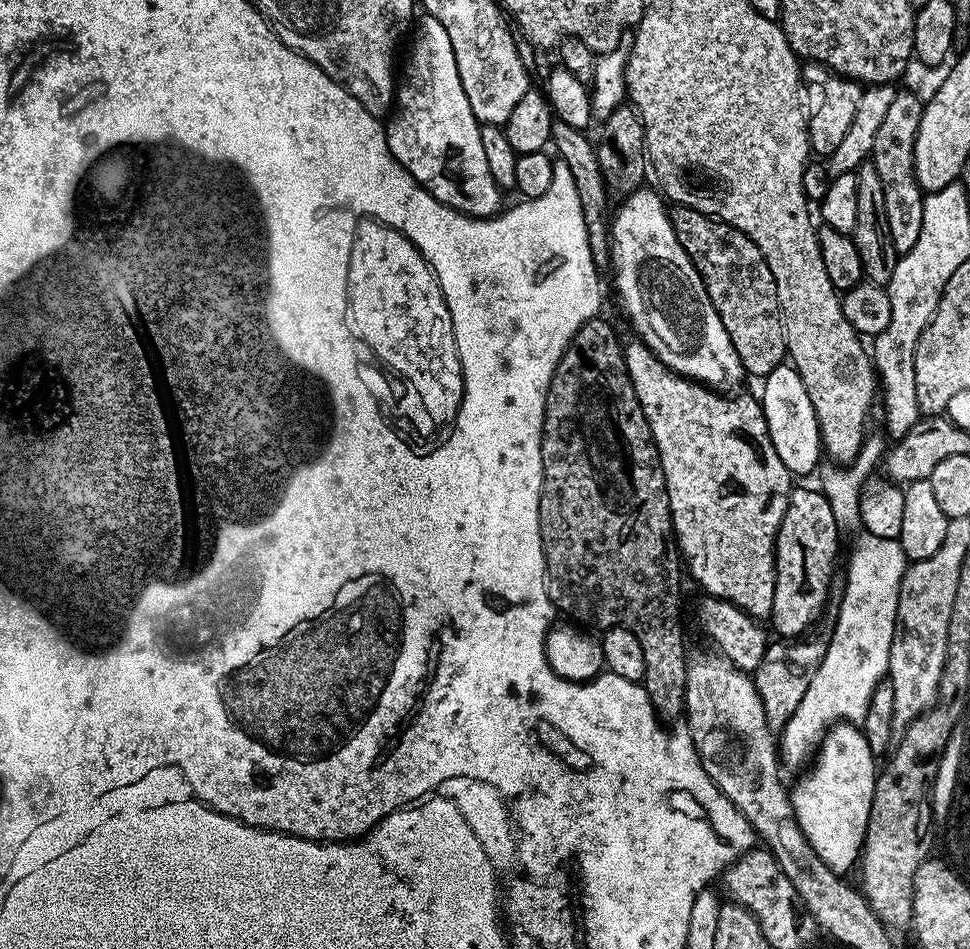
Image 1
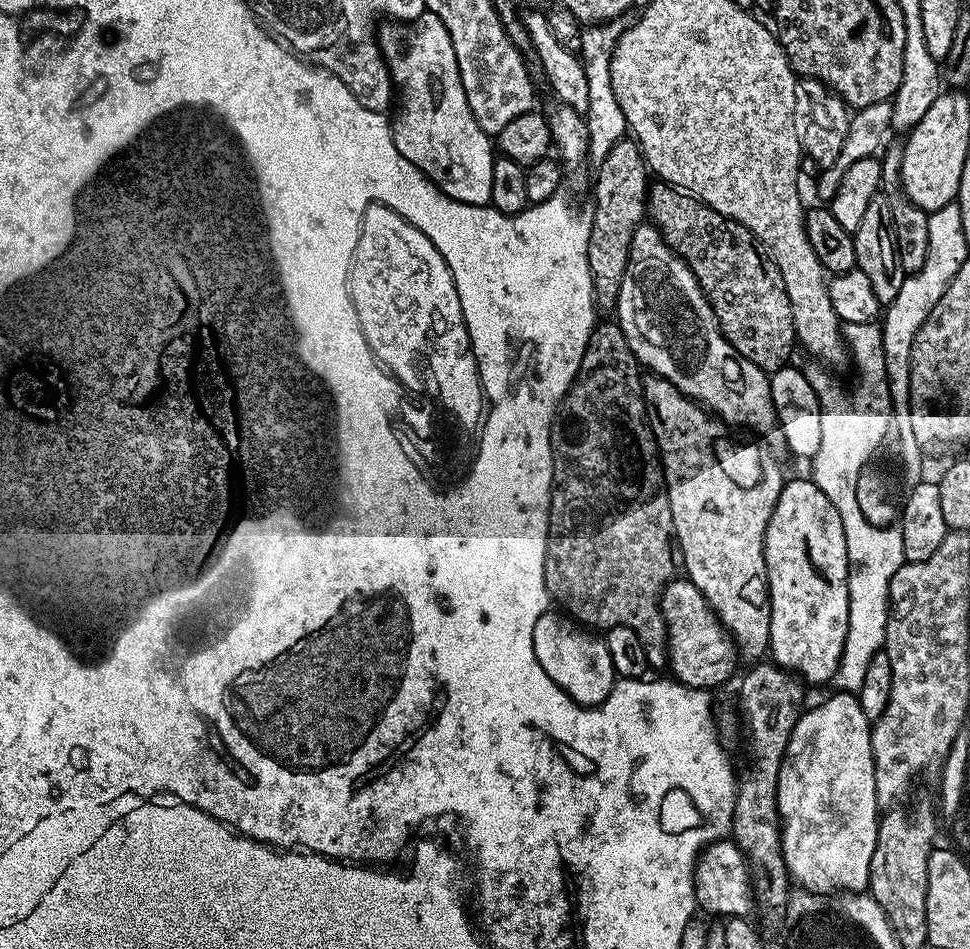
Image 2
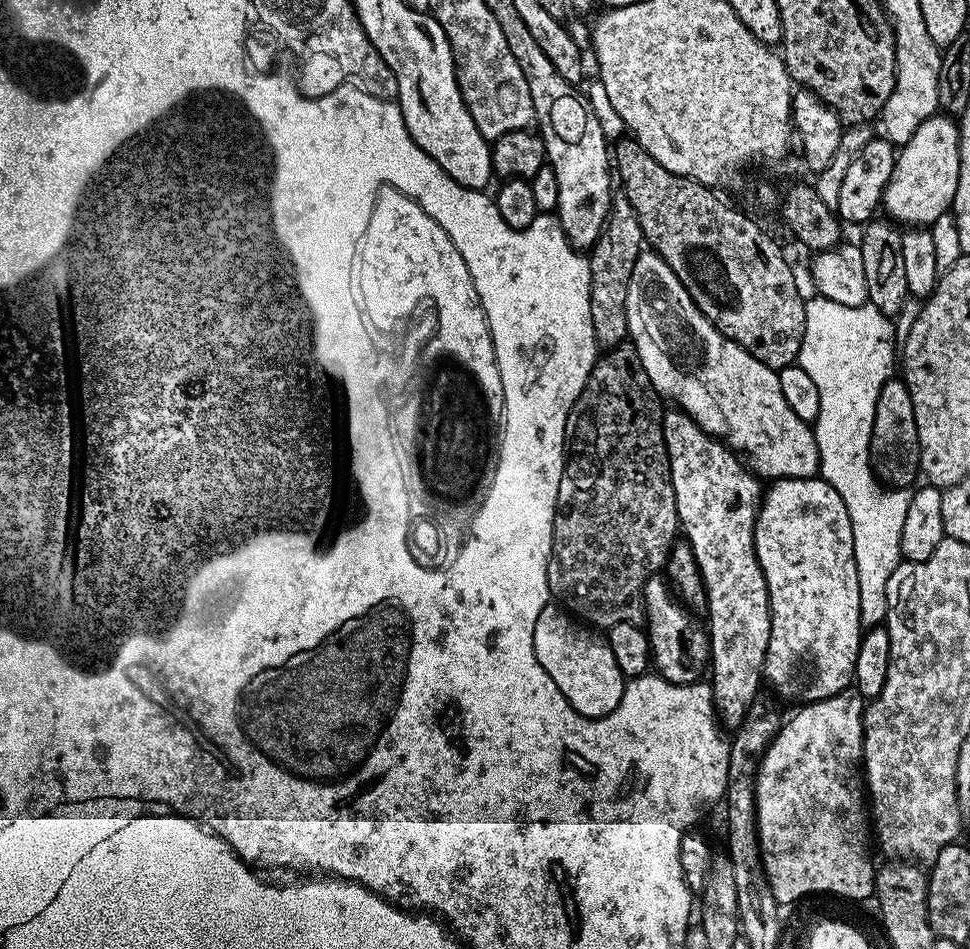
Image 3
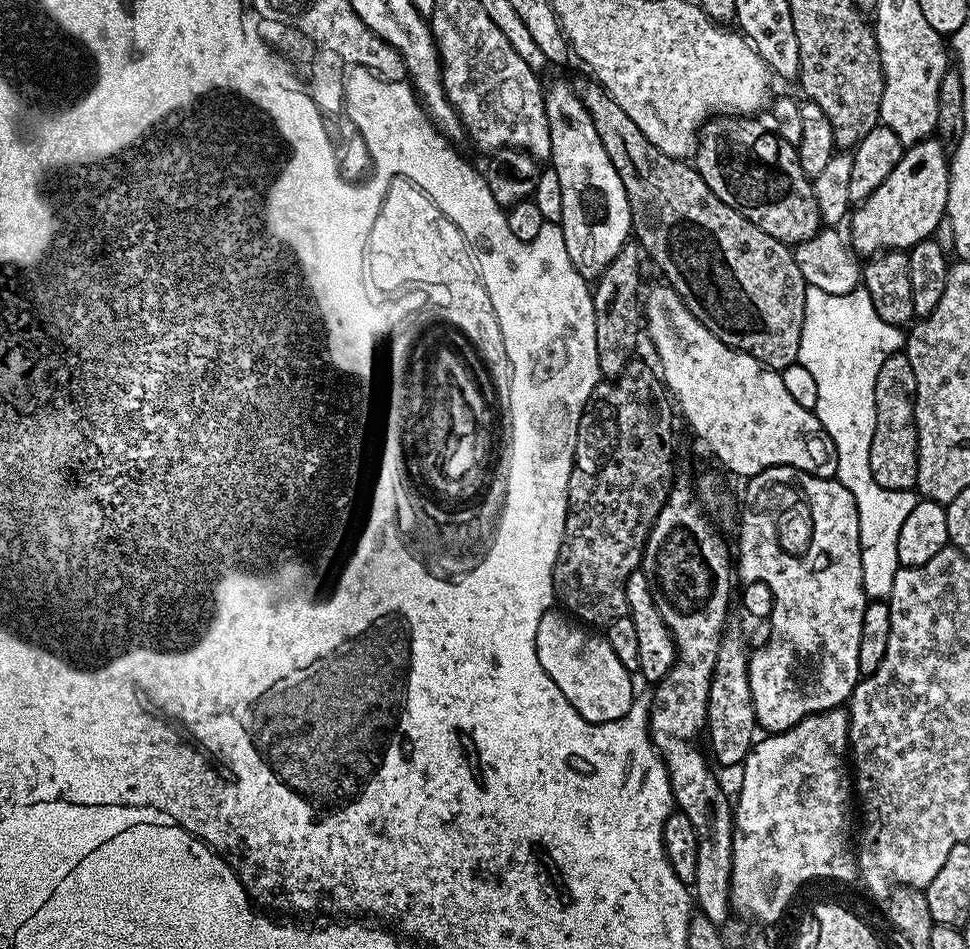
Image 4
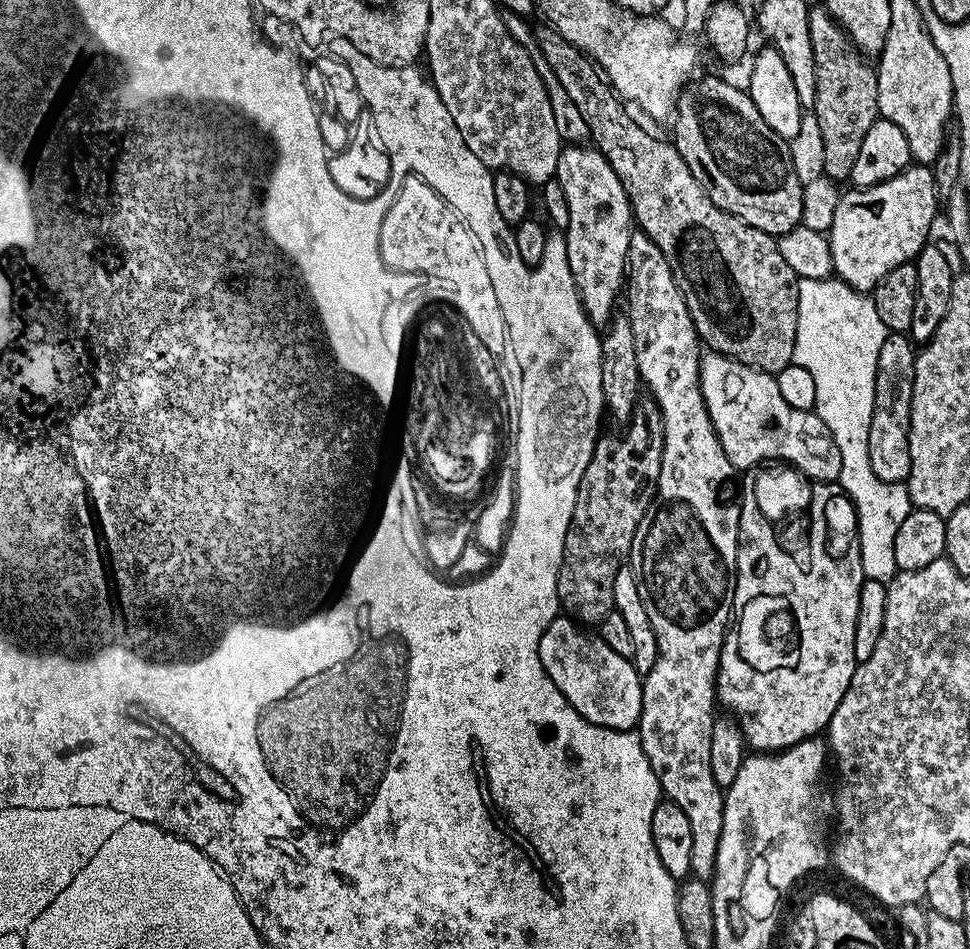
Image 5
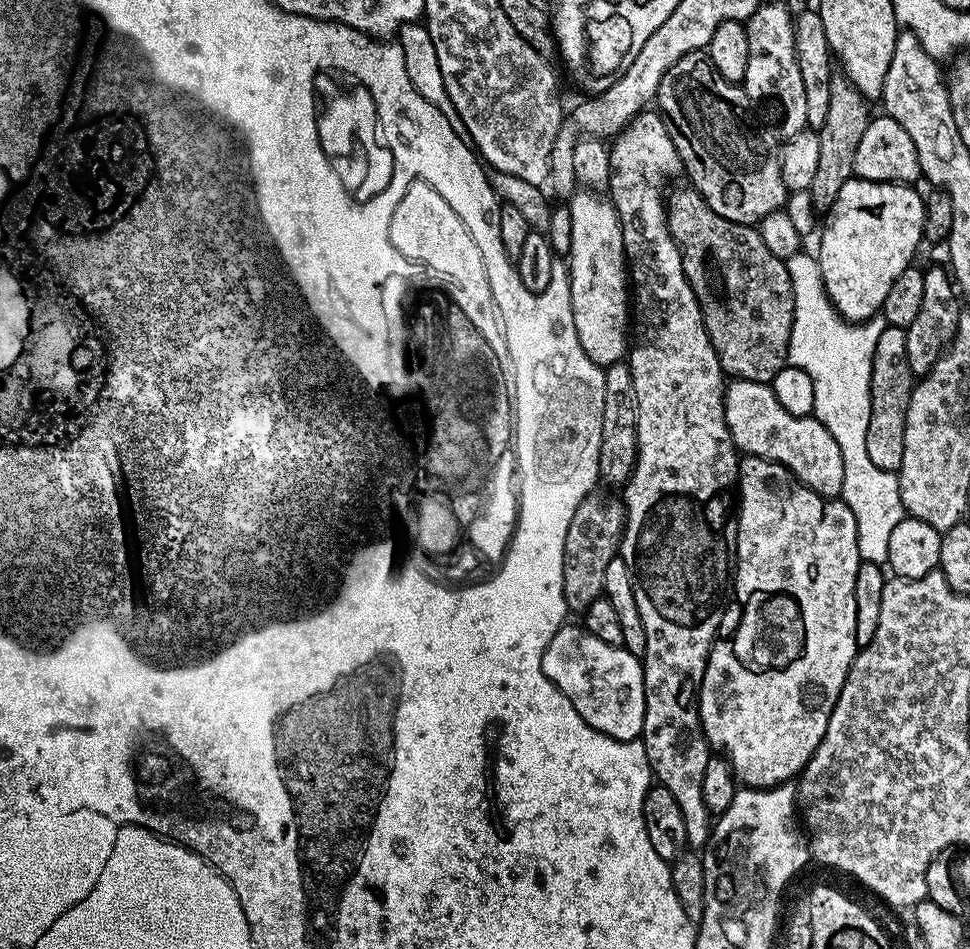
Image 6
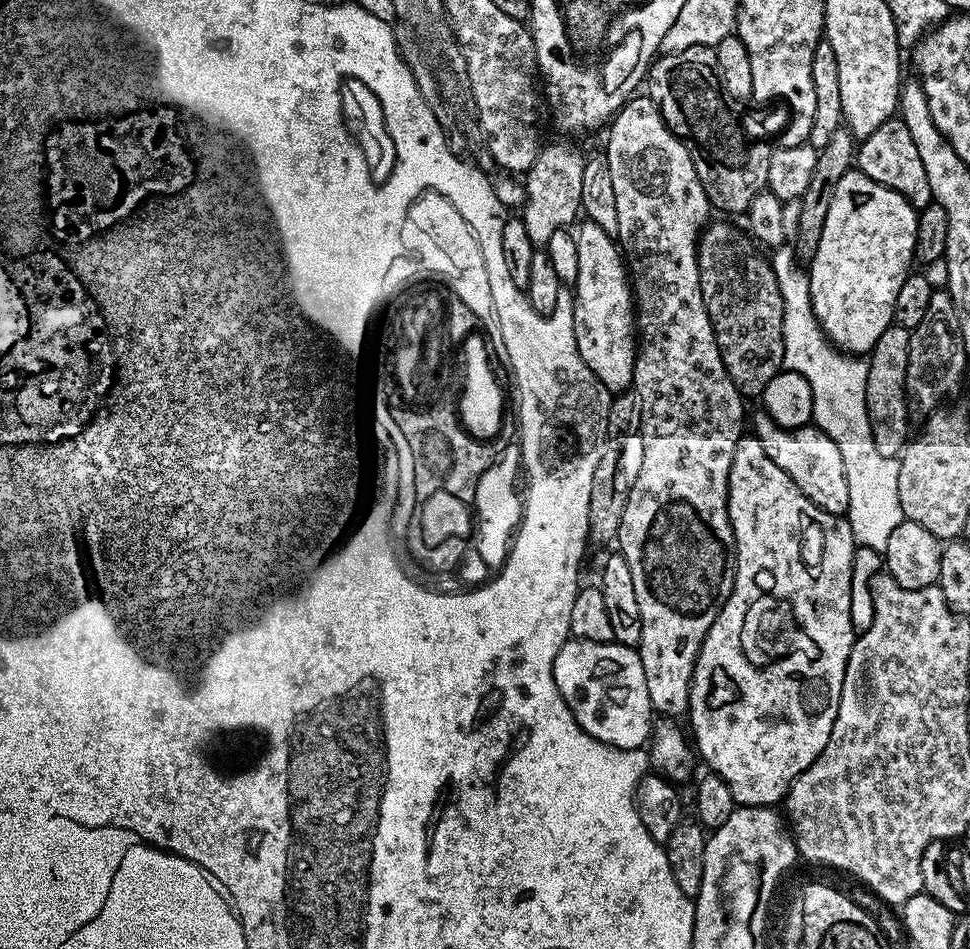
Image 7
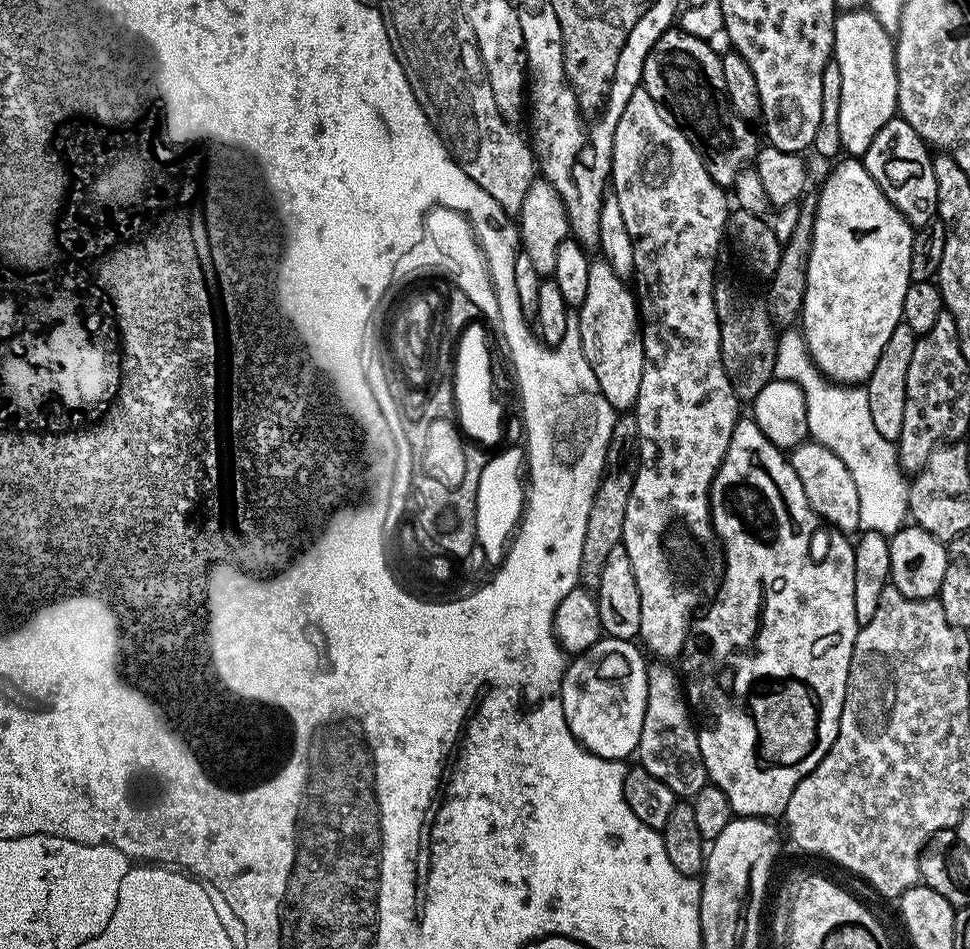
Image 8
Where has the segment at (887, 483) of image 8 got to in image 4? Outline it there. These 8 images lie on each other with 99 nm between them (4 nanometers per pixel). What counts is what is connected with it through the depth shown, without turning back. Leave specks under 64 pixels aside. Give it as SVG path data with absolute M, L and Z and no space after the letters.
M863 286L855 288L850 294L826 294L826 290L809 287L806 290L806 314L802 322L802 342L798 346L798 362L806 366L806 370L810 370L815 384L818 385L818 402L814 411L836 447L835 479L839 480L842 486L846 486L850 494L854 494L854 502L858 506L862 586L864 595L869 601L887 601L888 595L892 592L896 571L901 567L898 562L898 534L902 530L902 522L906 522L910 510L914 510L918 499L917 493L912 490L904 492L878 486L870 470L870 442L874 438L876 421L874 386L878 370L882 370L882 362L886 362L888 356L901 351L905 344L905 333L897 325L887 324L882 322L882 318L878 318L878 310L874 310L874 302L870 302L870 294Z

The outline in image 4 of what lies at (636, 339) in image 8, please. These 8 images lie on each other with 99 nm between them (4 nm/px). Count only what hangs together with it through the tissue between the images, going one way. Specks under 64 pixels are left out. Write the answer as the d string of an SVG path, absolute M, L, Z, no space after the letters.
M571 83L547 85L544 105L550 126L550 167L558 170L558 183L562 186L562 218L559 225L566 238L566 254L570 254L570 262L584 277L595 278L602 274L602 270L606 270L606 266L610 266L618 250L622 250L622 246L629 243L633 235L626 186L622 186L622 178L618 178L614 162L610 162L606 150L602 150L602 138L598 138L598 130L594 130L594 118L590 118L586 106L576 96L576 89Z

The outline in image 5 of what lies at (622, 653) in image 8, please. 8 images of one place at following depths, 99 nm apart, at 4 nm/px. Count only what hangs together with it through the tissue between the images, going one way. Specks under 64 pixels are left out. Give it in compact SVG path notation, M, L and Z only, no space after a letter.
M557 614L550 622L550 626L546 626L538 646L538 654L546 674L552 679L554 686L562 690L570 706L574 706L574 710L578 710L578 714L582 714L582 718L586 718L591 724L612 728L616 732L635 729L639 725L642 710L642 690L644 689L642 677L637 674L636 667L629 657L610 650L610 646L606 646L606 642L601 640L599 635L592 633L591 636L583 630L588 631L567 614Z

